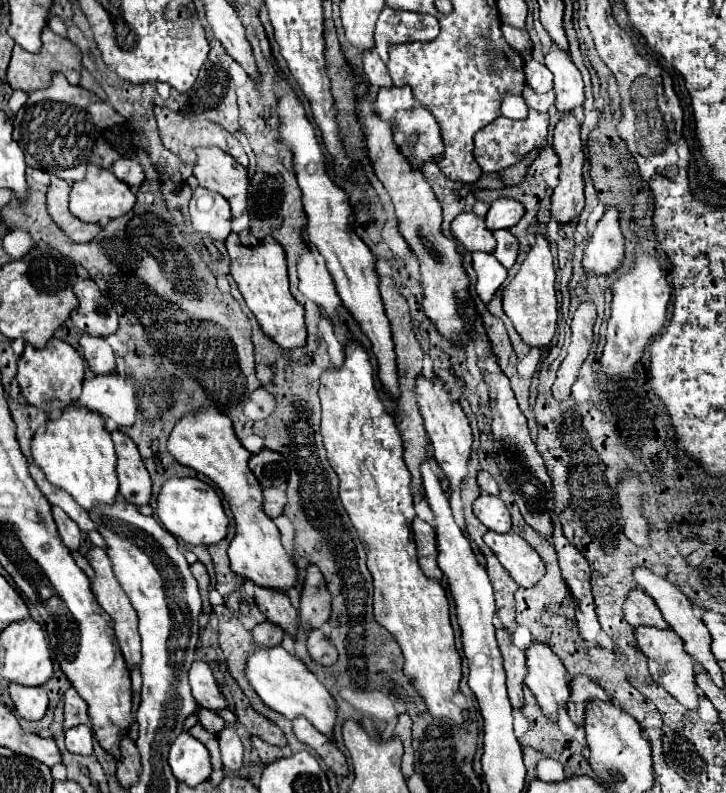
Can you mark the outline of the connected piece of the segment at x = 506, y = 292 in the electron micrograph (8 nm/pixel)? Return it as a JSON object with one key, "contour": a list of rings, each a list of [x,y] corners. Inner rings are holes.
{"contour":[[[536,233],[536,243],[530,247],[526,259],[520,265],[516,277],[504,285],[502,289],[502,305],[504,313],[510,317],[514,329],[520,333],[526,345],[544,347],[552,341],[556,333],[556,291],[554,291],[554,257],[550,253],[550,245],[542,233]]]}

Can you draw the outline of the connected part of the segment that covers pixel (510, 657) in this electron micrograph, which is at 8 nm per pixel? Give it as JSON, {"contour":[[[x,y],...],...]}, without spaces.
{"contour":[[[502,627],[496,629],[496,639],[500,645],[500,653],[504,657],[504,671],[506,671],[506,685],[508,685],[508,695],[510,703],[514,709],[520,709],[524,699],[522,699],[522,683],[528,673],[526,669],[526,655],[512,643],[510,633]]]}

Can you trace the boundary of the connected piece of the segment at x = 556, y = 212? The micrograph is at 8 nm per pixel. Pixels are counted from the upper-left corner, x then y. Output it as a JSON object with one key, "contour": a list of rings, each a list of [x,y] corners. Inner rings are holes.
{"contour":[[[564,113],[558,125],[554,127],[554,151],[560,157],[560,183],[552,193],[552,215],[558,223],[568,223],[570,219],[578,217],[584,209],[584,179],[582,179],[582,165],[584,165],[584,153],[582,153],[582,141],[580,141],[580,123],[574,117],[574,113]]]}

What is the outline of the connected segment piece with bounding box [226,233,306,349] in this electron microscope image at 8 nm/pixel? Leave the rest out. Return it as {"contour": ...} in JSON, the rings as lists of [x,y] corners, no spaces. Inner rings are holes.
{"contour":[[[230,233],[226,239],[226,249],[230,255],[230,273],[248,305],[260,323],[264,335],[268,335],[282,349],[294,349],[306,345],[306,325],[304,307],[292,297],[288,289],[288,271],[284,249],[272,237],[266,237],[258,247],[244,247],[240,237]]]}

